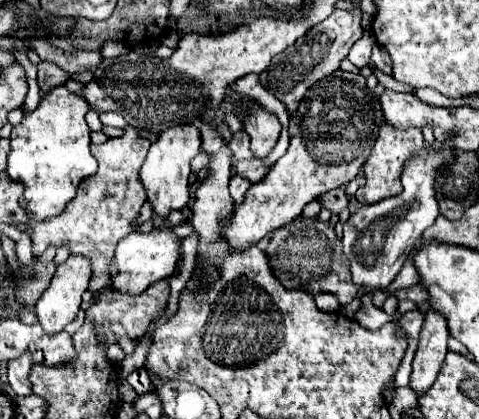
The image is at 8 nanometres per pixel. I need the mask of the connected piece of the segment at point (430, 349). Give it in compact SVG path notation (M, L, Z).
M427 306L427 318L421 328L419 348L413 358L413 374L409 382L409 388L415 392L417 398L421 398L435 382L441 364L445 360L445 354L449 352L447 340L449 340L447 320L435 308Z

